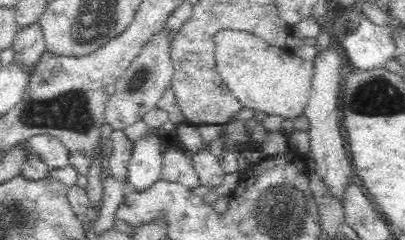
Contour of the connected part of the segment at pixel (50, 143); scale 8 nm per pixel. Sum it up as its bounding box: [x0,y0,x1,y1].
[28,136,70,170]

